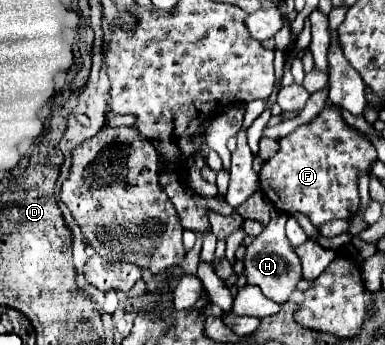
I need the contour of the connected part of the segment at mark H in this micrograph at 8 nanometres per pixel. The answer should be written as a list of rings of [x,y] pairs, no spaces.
[[[273,210],[269,226],[259,236],[253,238],[253,242],[247,246],[245,258],[243,258],[247,284],[261,288],[261,292],[277,304],[283,304],[301,280],[301,262],[299,262],[293,246],[289,244],[287,236],[285,236],[287,218],[289,218],[289,214],[285,214],[281,210]]]

